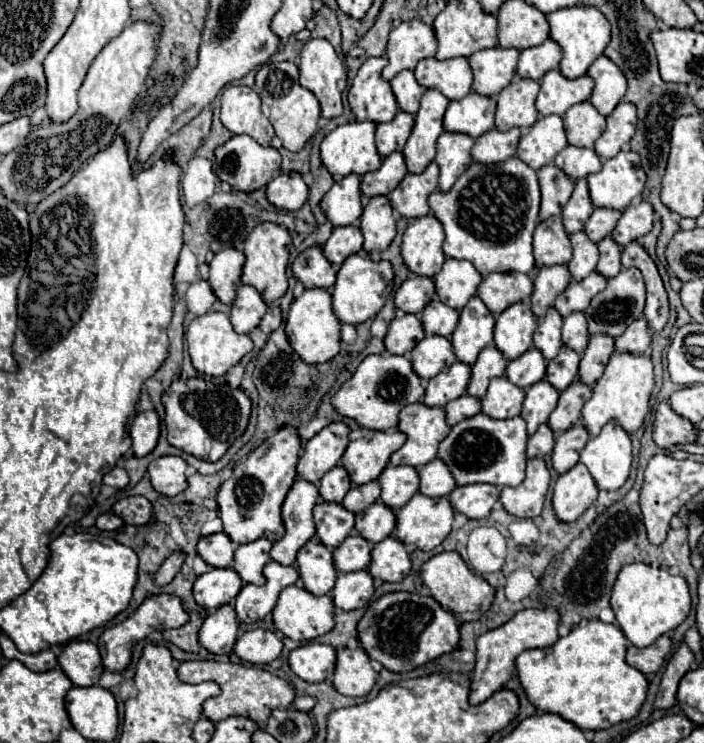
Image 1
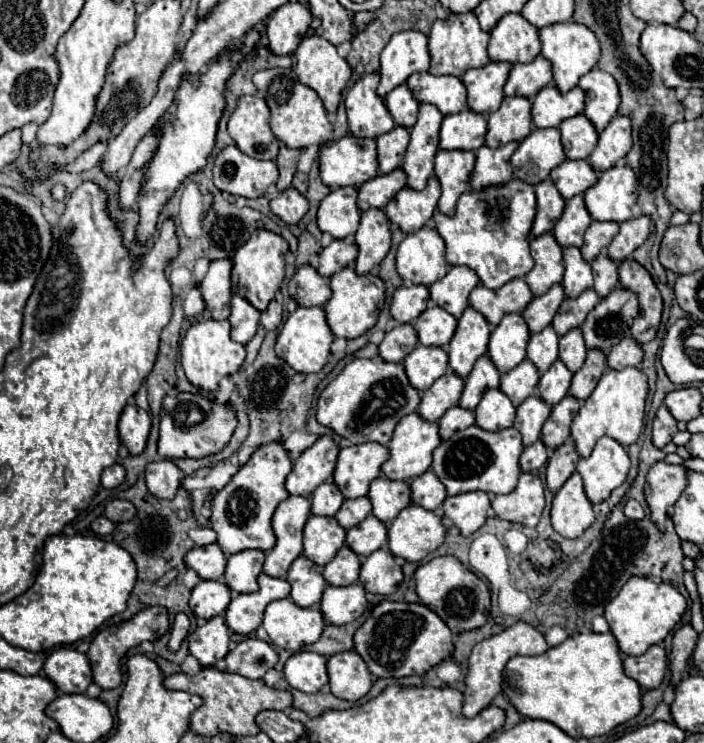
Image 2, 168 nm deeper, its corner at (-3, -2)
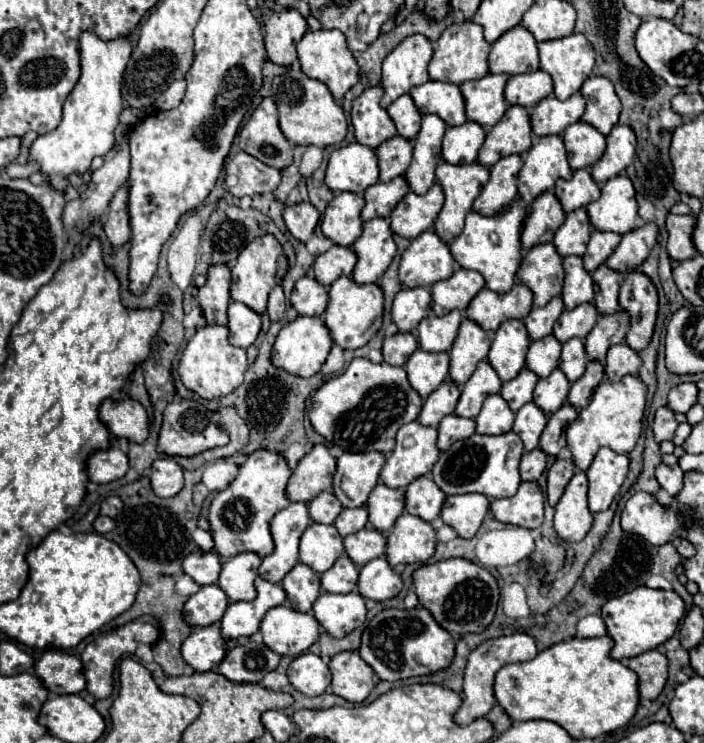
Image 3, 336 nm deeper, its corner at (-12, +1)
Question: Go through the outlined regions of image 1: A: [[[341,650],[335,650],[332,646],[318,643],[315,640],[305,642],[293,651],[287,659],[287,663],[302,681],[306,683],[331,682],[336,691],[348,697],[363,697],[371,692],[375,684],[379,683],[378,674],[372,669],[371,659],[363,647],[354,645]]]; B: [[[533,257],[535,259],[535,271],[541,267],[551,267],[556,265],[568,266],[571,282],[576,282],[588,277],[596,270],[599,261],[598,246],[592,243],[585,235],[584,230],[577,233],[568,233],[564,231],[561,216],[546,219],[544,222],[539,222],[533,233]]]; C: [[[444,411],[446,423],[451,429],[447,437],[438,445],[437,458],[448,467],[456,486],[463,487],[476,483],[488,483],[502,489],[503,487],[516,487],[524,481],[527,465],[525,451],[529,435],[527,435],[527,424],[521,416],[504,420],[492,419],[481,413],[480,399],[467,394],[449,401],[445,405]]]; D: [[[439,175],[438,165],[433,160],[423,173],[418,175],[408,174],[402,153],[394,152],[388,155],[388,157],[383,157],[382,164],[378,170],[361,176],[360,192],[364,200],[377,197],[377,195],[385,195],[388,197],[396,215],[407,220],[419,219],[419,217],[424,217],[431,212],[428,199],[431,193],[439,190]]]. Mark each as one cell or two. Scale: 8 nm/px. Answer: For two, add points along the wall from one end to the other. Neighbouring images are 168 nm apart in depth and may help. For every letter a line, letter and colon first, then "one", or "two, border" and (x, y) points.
A: two, border (337, 650), (335, 665), (331, 680)
B: two, border (569, 236), (568, 242), (571, 246), (571, 257), (567, 265)
C: two, border (480, 412), (460, 420), (451, 428)
D: two, border (407, 173), (397, 185), (386, 195)

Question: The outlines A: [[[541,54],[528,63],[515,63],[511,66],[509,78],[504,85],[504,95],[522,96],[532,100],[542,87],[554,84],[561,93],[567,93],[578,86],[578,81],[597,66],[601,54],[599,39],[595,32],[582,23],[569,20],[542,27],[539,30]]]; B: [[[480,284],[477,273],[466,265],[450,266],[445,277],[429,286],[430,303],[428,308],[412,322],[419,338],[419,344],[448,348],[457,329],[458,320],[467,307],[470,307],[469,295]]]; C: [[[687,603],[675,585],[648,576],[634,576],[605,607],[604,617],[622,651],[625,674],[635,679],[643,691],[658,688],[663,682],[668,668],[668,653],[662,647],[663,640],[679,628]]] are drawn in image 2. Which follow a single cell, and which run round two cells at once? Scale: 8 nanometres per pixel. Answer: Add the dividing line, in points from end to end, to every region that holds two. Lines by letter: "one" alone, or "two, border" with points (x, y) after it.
A: two, border (539, 54), (550, 63), (553, 82)
B: two, border (431, 304), (434, 303), (445, 308), (458, 319)
C: two, border (661, 645), (659, 643), (653, 644), (637, 656), (623, 655)

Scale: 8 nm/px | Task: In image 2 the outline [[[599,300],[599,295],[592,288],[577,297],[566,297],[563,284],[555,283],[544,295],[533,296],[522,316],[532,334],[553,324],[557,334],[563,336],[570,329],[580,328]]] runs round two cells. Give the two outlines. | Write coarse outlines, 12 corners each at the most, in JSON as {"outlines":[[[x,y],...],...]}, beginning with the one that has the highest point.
{"outlines":[[[562,283],[533,296],[522,312],[532,334],[552,324],[565,298]],[[595,289],[566,297],[553,329],[563,336],[581,327],[599,303]]]}

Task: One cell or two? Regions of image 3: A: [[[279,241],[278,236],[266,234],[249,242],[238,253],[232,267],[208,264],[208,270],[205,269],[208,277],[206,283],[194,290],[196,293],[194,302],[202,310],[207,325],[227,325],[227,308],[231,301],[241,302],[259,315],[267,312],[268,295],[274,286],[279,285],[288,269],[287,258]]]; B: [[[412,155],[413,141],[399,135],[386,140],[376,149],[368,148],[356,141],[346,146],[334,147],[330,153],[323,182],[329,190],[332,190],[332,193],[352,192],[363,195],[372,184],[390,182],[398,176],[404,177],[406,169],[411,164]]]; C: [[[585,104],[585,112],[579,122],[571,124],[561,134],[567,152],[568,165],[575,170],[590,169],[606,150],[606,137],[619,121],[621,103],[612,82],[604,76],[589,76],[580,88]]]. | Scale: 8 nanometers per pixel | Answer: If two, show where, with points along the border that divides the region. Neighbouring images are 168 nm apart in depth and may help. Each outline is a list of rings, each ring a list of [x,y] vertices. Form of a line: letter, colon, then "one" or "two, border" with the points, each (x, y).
A: two, border (231, 267), (229, 269), (229, 297), (231, 300)
B: two, border (375, 149), (377, 165), (379, 181)
C: two, border (580, 121), (593, 125), (605, 137)

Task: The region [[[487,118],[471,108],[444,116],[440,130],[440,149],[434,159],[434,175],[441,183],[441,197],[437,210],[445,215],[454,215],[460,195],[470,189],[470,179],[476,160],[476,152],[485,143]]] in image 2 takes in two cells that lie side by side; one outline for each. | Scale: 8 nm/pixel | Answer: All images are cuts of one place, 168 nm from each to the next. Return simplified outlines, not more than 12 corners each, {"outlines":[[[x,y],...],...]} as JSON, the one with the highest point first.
{"outlines":[[[471,108],[444,116],[440,149],[477,152],[487,118]],[[439,149],[437,210],[454,215],[470,189],[476,152]]]}

